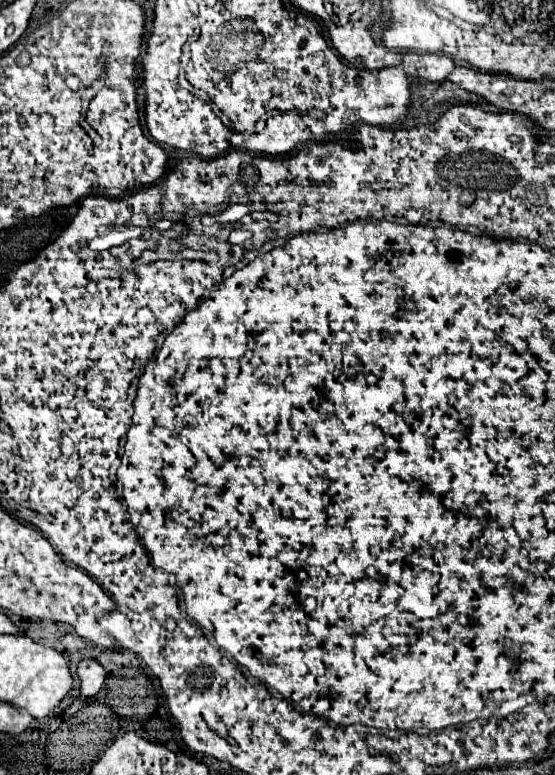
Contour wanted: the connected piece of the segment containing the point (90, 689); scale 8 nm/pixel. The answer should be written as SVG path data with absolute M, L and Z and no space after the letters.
M84 659L78 663L78 677L80 677L80 695L94 697L106 679L104 667L96 659Z

